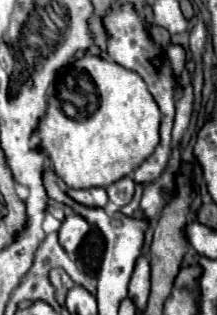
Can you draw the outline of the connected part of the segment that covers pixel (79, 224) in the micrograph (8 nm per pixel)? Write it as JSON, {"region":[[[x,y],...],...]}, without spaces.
{"region":[[[74,213],[62,221],[62,227],[58,231],[58,241],[66,253],[76,253],[88,231],[90,223],[82,215]]]}

